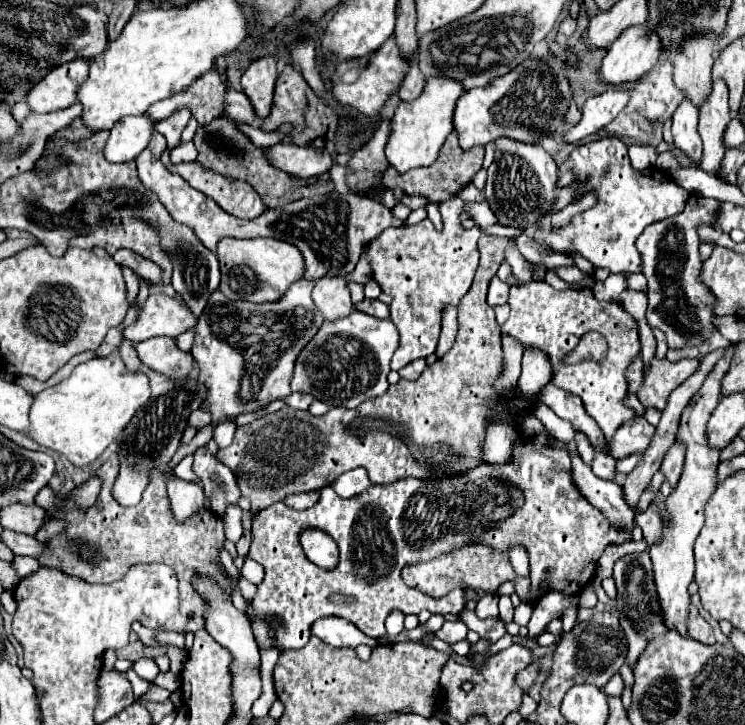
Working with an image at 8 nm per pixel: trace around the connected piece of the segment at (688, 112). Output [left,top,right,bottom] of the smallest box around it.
[671,99,703,161]

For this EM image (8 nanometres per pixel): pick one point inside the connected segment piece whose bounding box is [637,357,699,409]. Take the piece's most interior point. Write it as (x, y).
(662, 377)

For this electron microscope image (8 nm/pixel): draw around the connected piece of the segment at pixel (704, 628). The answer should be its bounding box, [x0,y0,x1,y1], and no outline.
[689,605,715,643]

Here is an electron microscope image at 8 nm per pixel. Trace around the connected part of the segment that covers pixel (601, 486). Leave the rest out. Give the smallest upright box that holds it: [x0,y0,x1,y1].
[571,457,635,529]

